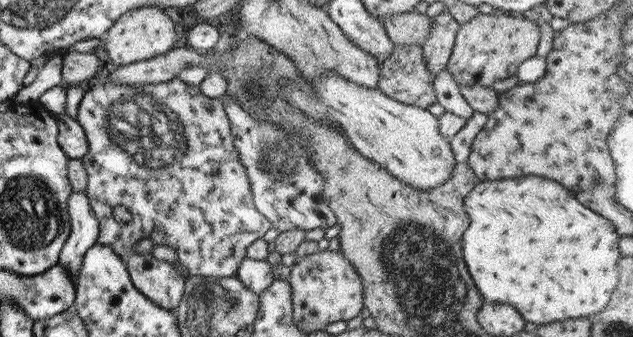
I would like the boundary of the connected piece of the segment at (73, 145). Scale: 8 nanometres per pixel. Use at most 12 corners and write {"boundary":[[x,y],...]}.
{"boundary":[[67,114],[55,115],[57,143],[70,159],[81,159],[87,142]]}

